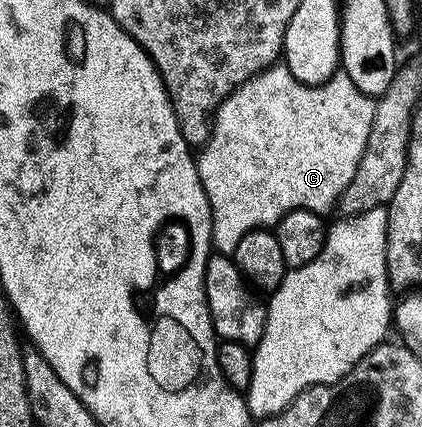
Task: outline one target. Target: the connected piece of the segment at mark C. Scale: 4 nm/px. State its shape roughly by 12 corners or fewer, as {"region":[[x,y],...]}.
{"region":[[274,63],[227,95],[196,154],[218,254],[265,222],[265,173],[324,214],[374,98]]}

